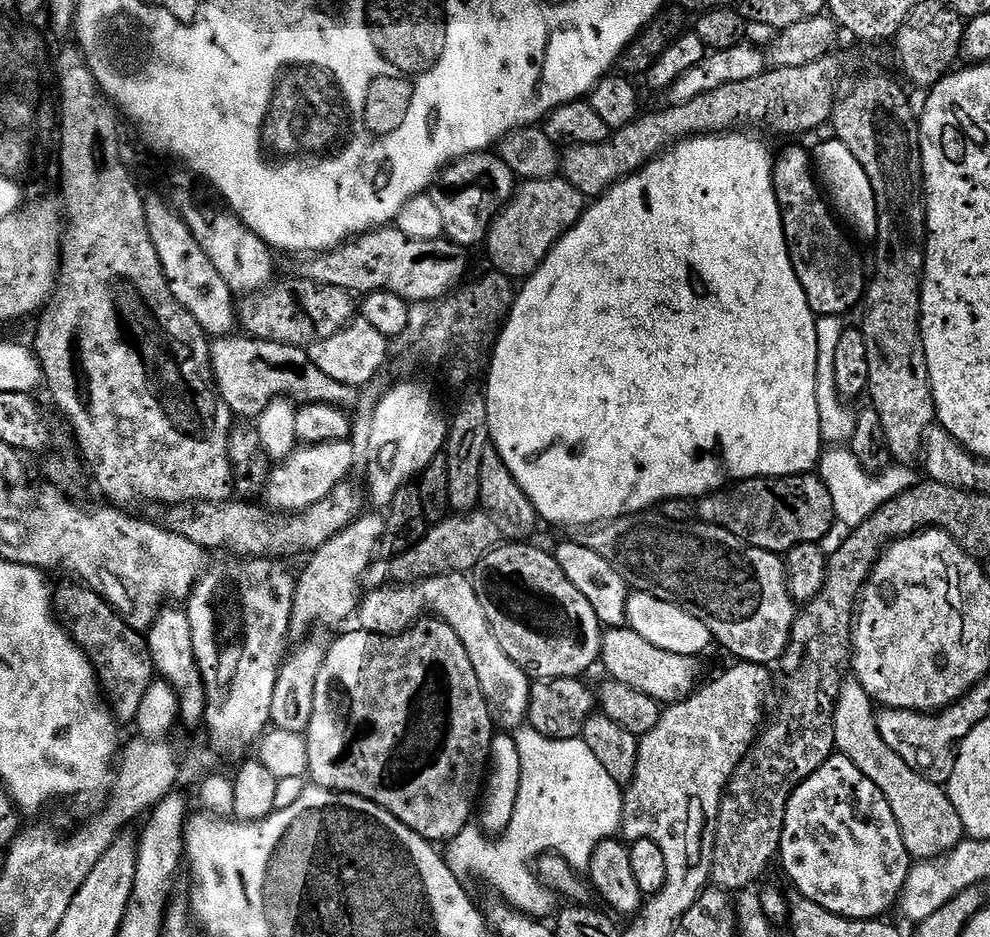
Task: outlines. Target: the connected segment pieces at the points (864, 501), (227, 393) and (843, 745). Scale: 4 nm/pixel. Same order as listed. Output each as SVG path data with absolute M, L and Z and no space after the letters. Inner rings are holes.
M834 446L820 462L818 474L830 490L831 501L834 502L836 520L843 523L845 529L851 530L864 523L873 512L877 512L886 502L902 495L906 490L915 488L921 483L913 467L909 465L892 464L881 476L872 476L866 472L867 467L858 459L850 448Z
M230 336L222 340L228 348L220 348L220 372L213 375L213 381L220 399L237 417L256 420L271 401L285 397L297 405L324 404L324 392L350 392L355 387L334 382L328 375L322 374L307 349L289 346L272 340L255 339L244 336L238 340Z
M854 678L842 685L833 705L833 738L836 750L852 762L878 788L887 803L888 812L895 820L903 848L910 854L936 852L944 854L954 849L963 833L963 824L950 802L947 791L918 774L897 752L885 742L872 698Z

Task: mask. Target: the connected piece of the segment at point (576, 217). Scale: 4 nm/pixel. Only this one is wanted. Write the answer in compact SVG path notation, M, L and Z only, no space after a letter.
M532 178L524 183L486 233L491 267L513 278L531 276L549 250L580 221L586 207L585 194L566 178Z

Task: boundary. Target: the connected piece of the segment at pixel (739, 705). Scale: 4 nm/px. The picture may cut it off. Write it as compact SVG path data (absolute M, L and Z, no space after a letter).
M744 661L733 664L730 670L701 685L687 699L665 707L658 722L638 738L633 778L620 800L621 825L636 828L638 819L646 820L646 824L638 828L641 839L657 845L663 855L667 879L672 882L683 881L690 864L699 860L706 810L719 807L731 777L758 735L760 704L765 700L772 680L771 669L767 665Z

